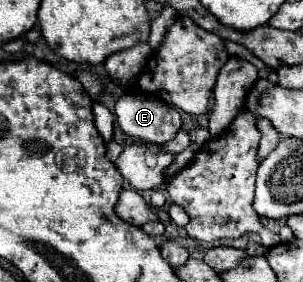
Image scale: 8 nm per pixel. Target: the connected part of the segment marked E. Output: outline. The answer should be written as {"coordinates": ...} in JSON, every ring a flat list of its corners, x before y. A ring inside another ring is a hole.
{"coordinates":[[128,93,118,99,114,113,126,135,146,143,166,143,182,127,180,113,156,97]]}

